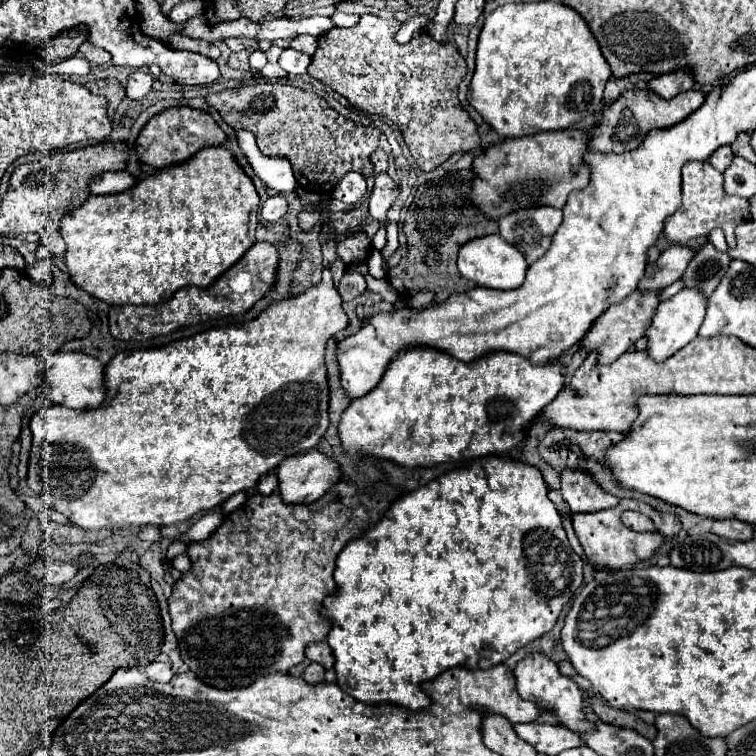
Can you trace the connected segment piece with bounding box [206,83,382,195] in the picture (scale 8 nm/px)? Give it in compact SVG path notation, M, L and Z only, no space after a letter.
M258 83L224 89L208 95L206 101L218 109L232 129L252 131L264 155L290 159L298 185L310 193L332 193L348 171L358 171L364 177L372 173L370 155L378 147L380 129L364 127L342 117L312 91L282 83Z

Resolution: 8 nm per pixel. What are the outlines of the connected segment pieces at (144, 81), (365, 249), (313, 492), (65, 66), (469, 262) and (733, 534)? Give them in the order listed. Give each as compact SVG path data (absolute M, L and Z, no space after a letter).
M134 71L126 83L126 97L130 99L142 99L150 89L152 89L152 75L150 73L142 73L142 71Z
M364 231L350 233L346 239L336 243L336 253L342 259L346 267L350 267L354 261L366 261L370 255L370 239Z
M308 451L304 455L298 457L288 457L286 461L282 461L276 469L278 475L278 489L282 493L282 499L288 503L312 503L316 499L320 499L322 495L326 495L342 477L338 477L338 473L342 471L340 463L336 463L332 457L320 453L320 451Z
M70 57L62 63L58 63L54 69L58 75L64 75L64 77L68 77L68 75L80 75L82 77L90 71L90 67L84 67L84 63L86 61L82 61L82 57Z
M486 235L486 237L478 237L474 241L468 241L460 247L458 269L466 279L474 281L480 287L508 291L508 289L518 289L524 283L528 265L524 261L522 253L518 253L518 249L514 249L514 245L510 245L508 241L502 241L500 235Z
M714 519L712 523L712 533L720 535L724 539L730 541L748 541L752 539L752 525L744 523L744 521L736 521L736 519Z

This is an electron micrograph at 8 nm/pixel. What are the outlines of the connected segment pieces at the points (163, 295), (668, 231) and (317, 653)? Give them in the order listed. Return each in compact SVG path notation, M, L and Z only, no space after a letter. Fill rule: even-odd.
M206 147L200 149L196 153L194 159L186 159L184 163L176 163L172 167L164 167L160 171L156 171L154 175L138 181L136 185L132 185L130 189L122 191L122 193L114 193L114 195L90 195L78 209L70 211L66 217L62 217L60 221L60 235L66 241L66 267L70 269L72 281L84 289L86 293L110 303L110 305L142 305L142 303L160 303L166 301L168 297L172 297L178 289L186 287L186 285L198 285L198 287L206 287L210 283L214 283L214 279L218 275L222 275L226 269L230 269L254 243L256 243L256 225L258 225L258 193L256 187L252 183L252 179L244 173L244 169L240 167L240 163L236 161L236 157L232 155L232 151L228 151L226 147Z
M690 161L682 169L682 205L678 207L678 211L674 215L670 215L664 221L664 235L674 243L686 245L688 241L692 241L696 237L708 237L714 227L720 227L726 233L728 247L732 247L736 243L736 239L734 239L736 225L752 219L748 207L750 207L748 199L728 197L724 193L722 173L718 169L714 169L712 165L708 165L708 161L704 161L704 163Z
M326 641L308 645L308 647L306 647L306 657L308 657L310 661L320 663L320 665L326 667L326 669L330 669L330 667L334 665L334 655L332 655L332 649L330 649L330 645L328 645Z

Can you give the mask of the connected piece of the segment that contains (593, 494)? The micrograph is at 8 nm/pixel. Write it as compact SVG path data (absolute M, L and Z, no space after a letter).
M566 469L566 473L562 473L562 497L570 505L572 513L594 513L620 503L620 499L606 493L594 477L578 473L578 469Z

